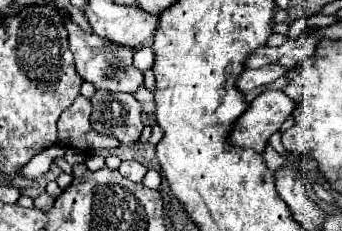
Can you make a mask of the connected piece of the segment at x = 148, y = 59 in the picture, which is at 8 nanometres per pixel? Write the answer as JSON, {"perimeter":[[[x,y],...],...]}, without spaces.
{"perimeter":[[[150,46],[140,48],[140,50],[134,54],[134,60],[132,60],[134,68],[138,68],[140,72],[148,70],[148,68],[152,66],[152,62],[154,62],[154,52],[152,52],[152,48],[150,48]]]}

